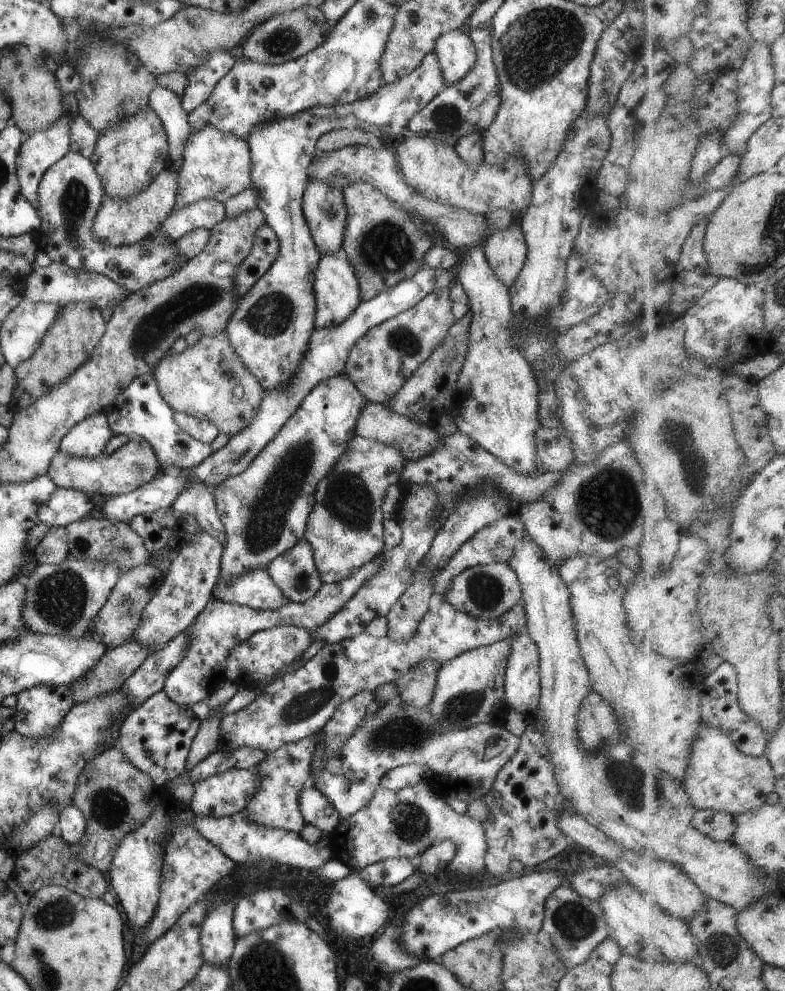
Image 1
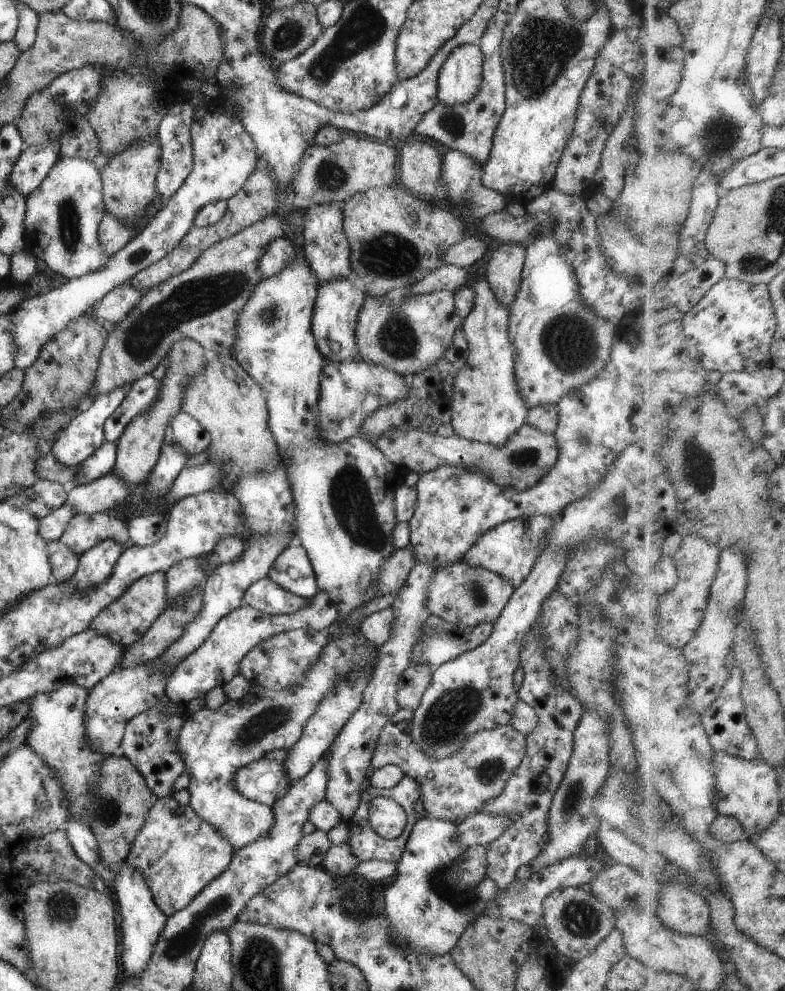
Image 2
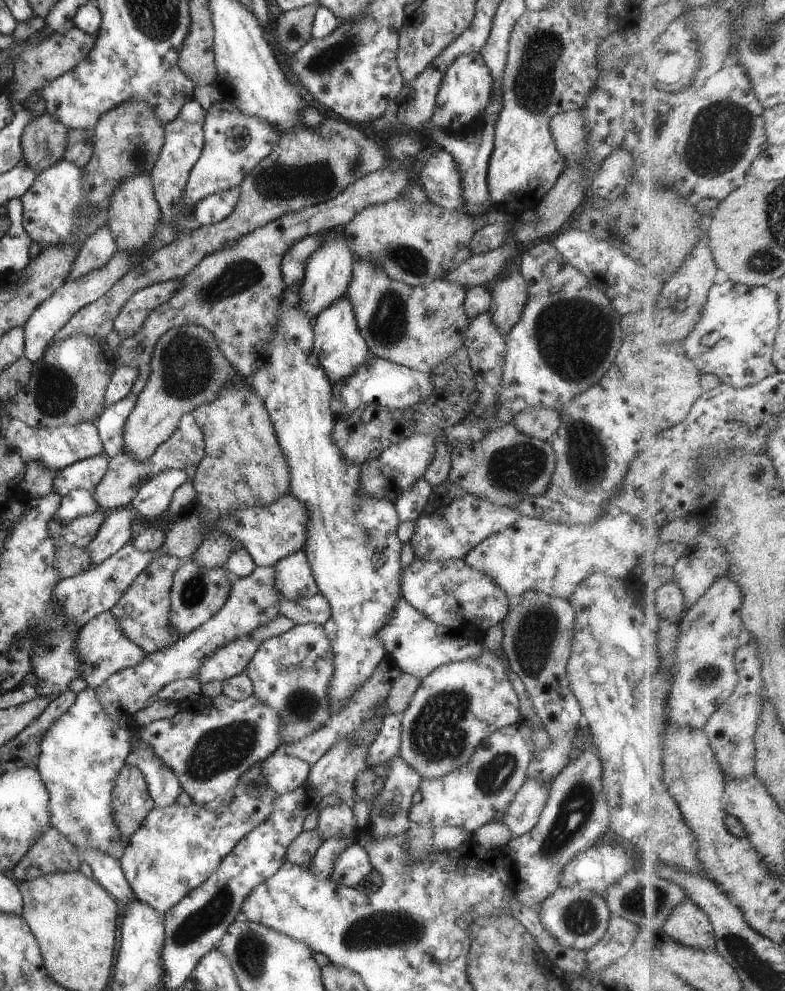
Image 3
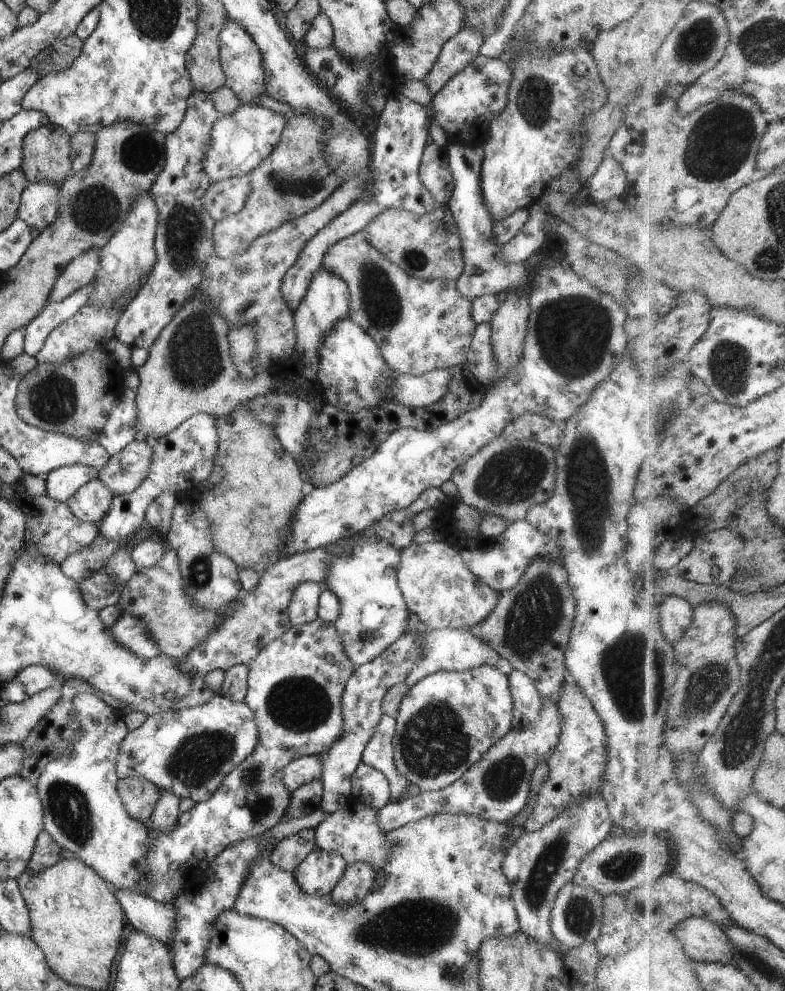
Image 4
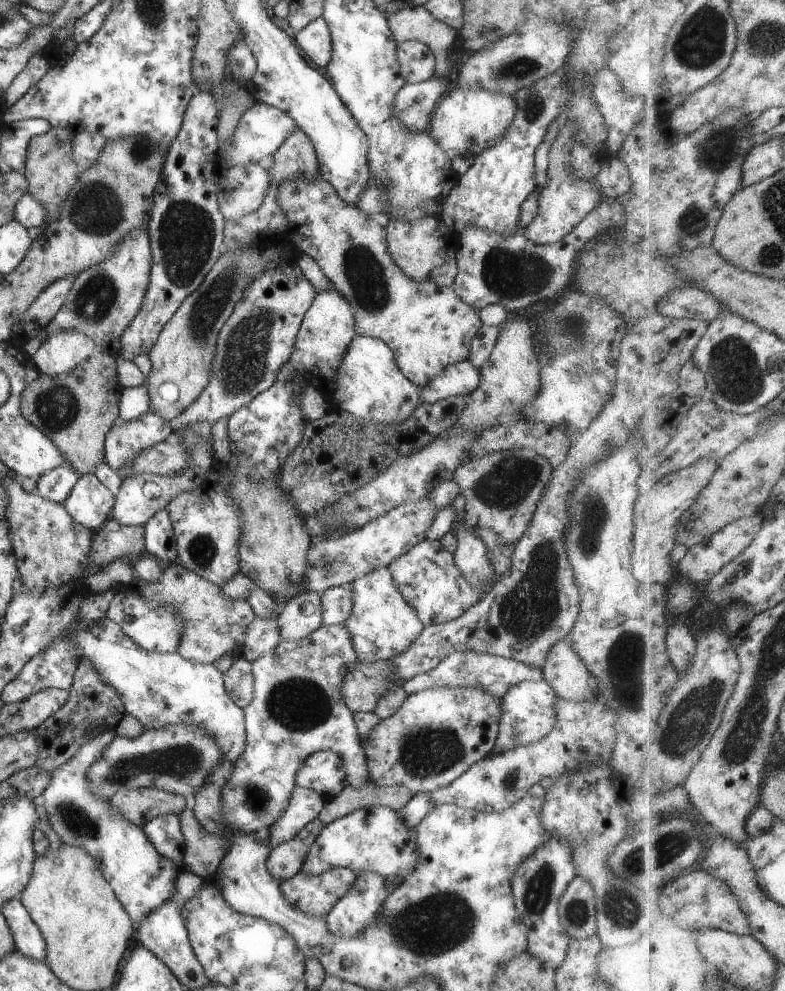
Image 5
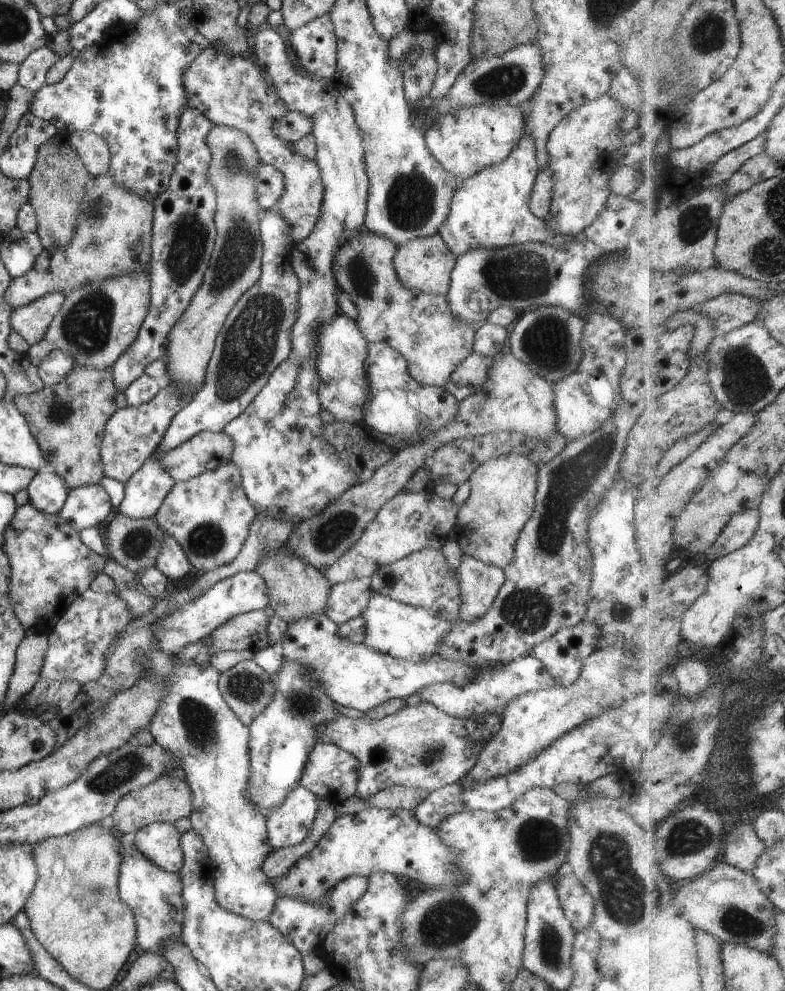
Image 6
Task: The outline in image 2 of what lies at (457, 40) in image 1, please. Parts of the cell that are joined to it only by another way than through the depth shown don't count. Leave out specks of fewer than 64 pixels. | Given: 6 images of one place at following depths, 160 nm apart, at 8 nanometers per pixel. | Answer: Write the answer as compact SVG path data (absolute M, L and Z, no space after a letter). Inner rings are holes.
M476 44L455 46L438 71L436 100L441 104L465 104L481 82L482 56Z

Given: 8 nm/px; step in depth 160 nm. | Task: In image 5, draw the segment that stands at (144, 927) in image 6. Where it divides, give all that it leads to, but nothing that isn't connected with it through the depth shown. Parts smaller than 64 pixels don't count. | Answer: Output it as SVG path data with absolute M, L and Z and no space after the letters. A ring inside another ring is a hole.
M106 730L78 748L69 760L51 772L49 784L40 795L51 830L62 844L81 847L96 859L115 898L136 927L151 911L171 898L182 867L161 856L143 834L142 827L119 816L111 810L107 799L95 796L87 788L88 768L100 759L102 750L113 738L114 730Z

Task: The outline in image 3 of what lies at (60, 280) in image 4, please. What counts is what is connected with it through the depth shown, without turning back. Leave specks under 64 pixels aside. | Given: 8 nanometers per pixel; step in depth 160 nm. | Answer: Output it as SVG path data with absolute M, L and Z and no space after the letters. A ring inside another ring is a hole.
M107 226L97 228L93 234L89 234L83 240L83 244L72 261L66 281L73 280L77 276L83 276L89 270L101 268L116 249L115 236L111 234L111 230Z

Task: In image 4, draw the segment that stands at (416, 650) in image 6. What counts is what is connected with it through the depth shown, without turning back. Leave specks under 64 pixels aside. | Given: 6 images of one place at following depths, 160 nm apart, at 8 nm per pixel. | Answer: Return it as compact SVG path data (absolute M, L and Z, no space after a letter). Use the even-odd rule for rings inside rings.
M367 527L351 537L337 540L339 552L335 548L335 554L323 568L322 585L329 588L339 602L339 615L333 626L339 634L345 658L354 667L372 660L400 638L410 614L396 582L401 550L385 540L371 538L365 530Z

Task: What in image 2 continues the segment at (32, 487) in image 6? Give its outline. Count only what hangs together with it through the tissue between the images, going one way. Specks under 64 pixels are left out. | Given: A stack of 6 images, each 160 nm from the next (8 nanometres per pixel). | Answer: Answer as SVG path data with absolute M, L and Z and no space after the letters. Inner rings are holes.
M104 441L89 458L85 458L75 472L73 482L67 487L84 485L85 482L96 480L105 474L108 474L113 468L116 458L116 442Z

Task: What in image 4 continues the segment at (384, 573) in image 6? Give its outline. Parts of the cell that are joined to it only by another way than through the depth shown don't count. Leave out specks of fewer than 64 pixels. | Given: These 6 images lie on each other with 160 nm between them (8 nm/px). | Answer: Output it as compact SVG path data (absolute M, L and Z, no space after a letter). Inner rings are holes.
M445 542L410 543L401 550L396 582L406 608L433 629L465 629L479 624L499 602L499 593L464 566L457 549Z

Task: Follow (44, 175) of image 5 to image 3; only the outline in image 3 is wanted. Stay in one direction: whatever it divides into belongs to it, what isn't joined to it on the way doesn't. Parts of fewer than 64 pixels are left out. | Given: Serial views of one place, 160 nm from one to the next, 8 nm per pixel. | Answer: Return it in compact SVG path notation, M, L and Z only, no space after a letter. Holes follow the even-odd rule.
M49 112L29 118L20 137L22 159L35 174L63 159L67 147L67 128Z

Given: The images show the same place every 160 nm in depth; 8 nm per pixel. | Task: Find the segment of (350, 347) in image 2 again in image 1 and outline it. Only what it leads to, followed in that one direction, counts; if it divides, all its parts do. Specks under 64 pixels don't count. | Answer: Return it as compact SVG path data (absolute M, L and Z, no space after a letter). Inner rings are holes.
M327 252L319 256L313 270L312 290L315 304L314 328L331 328L335 324L341 324L355 310L355 306L362 302L359 299L358 283L353 270L341 252L339 254Z

